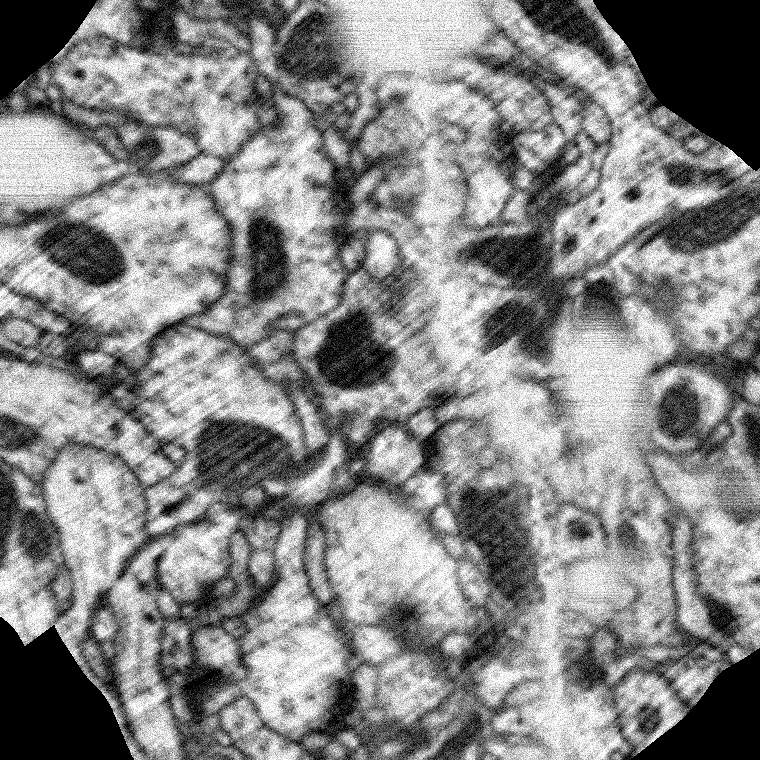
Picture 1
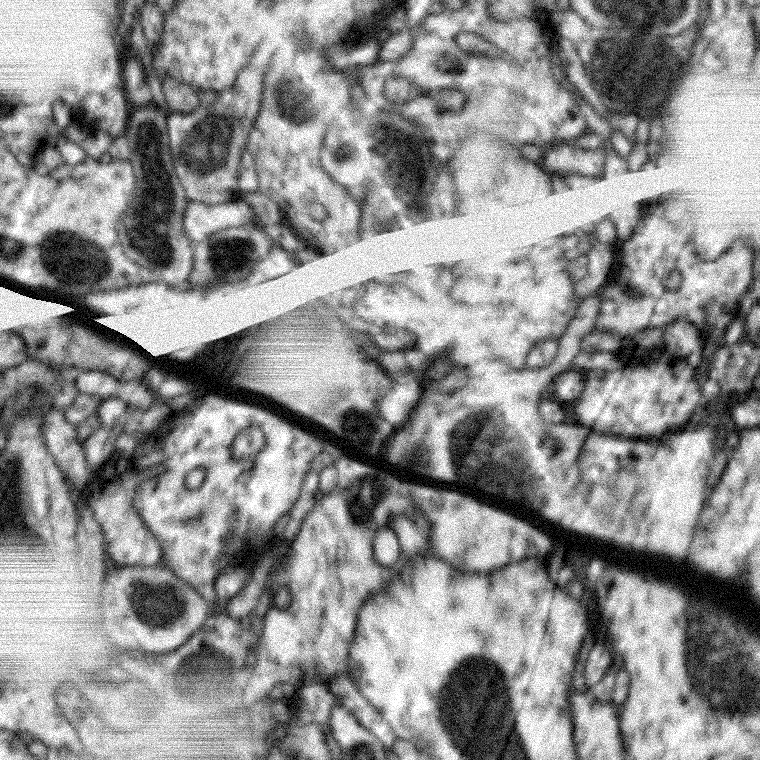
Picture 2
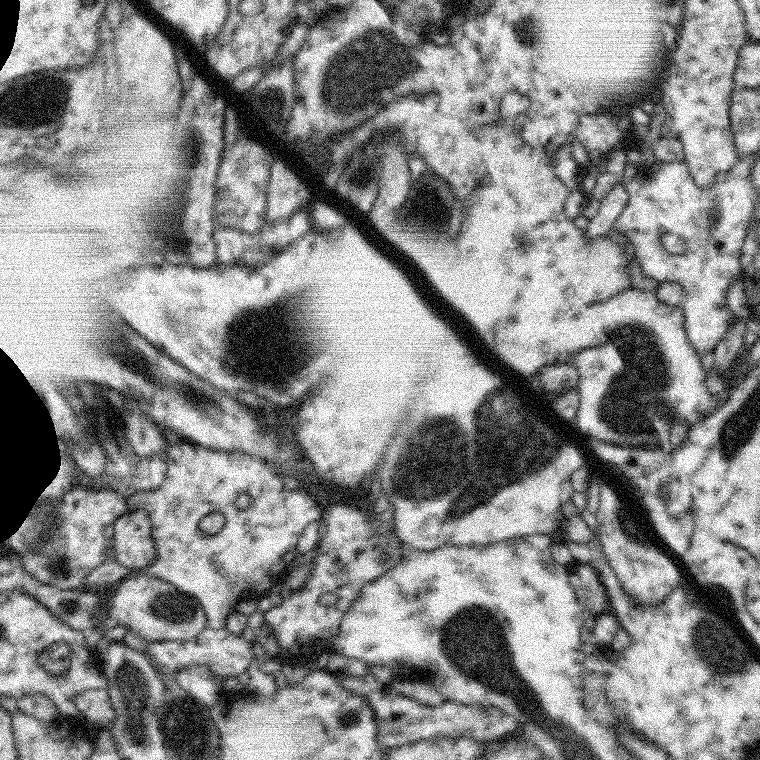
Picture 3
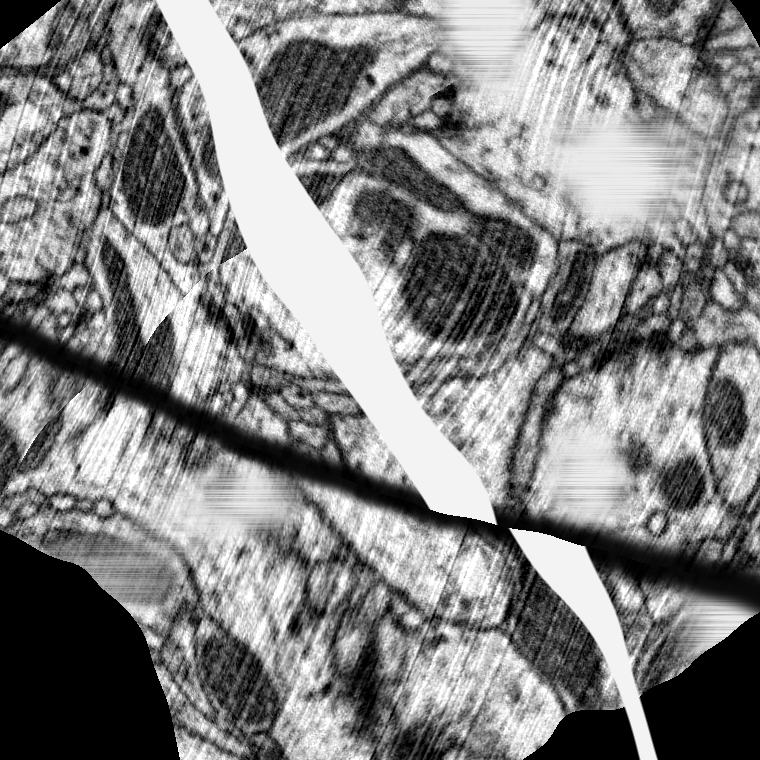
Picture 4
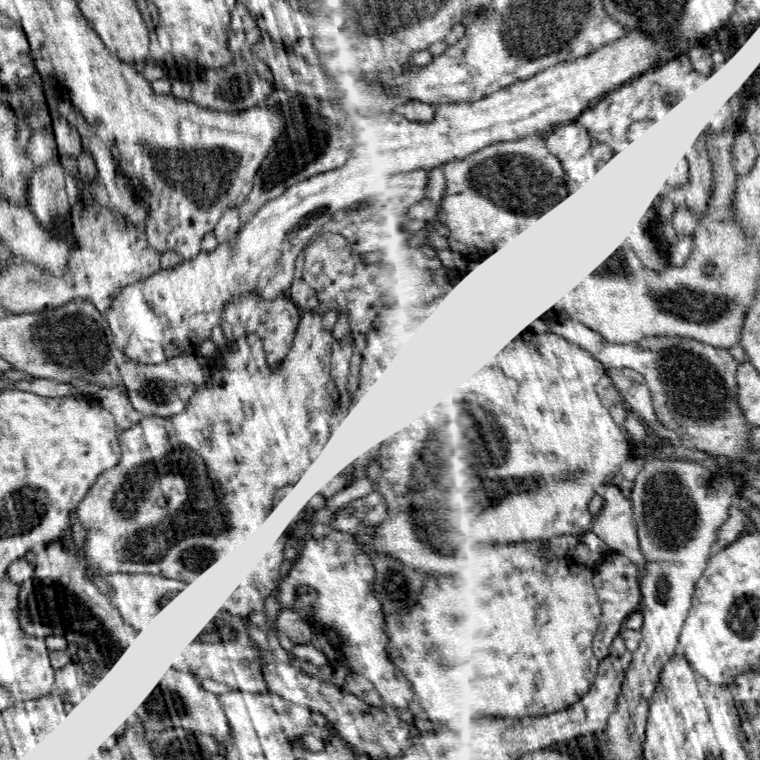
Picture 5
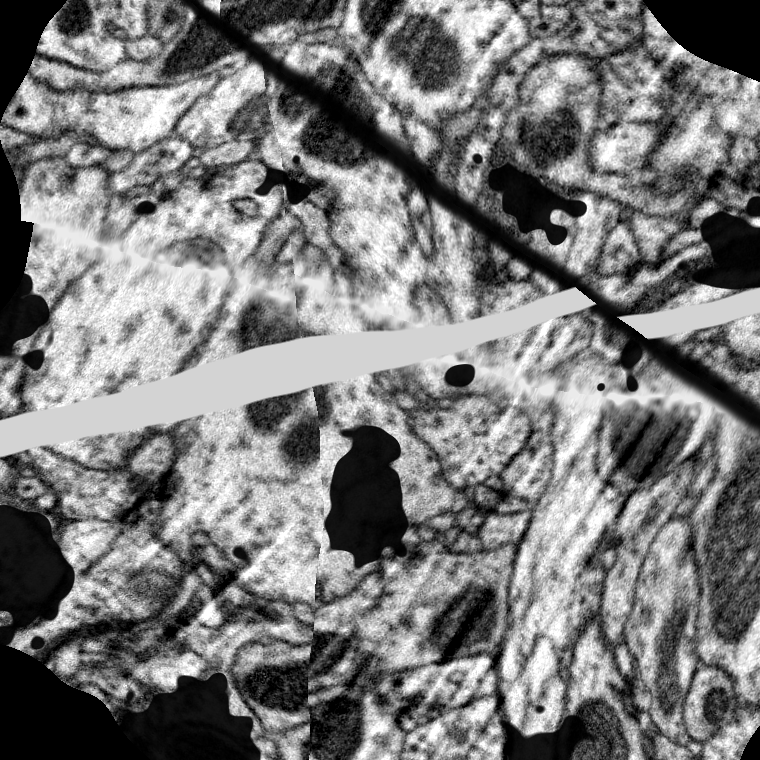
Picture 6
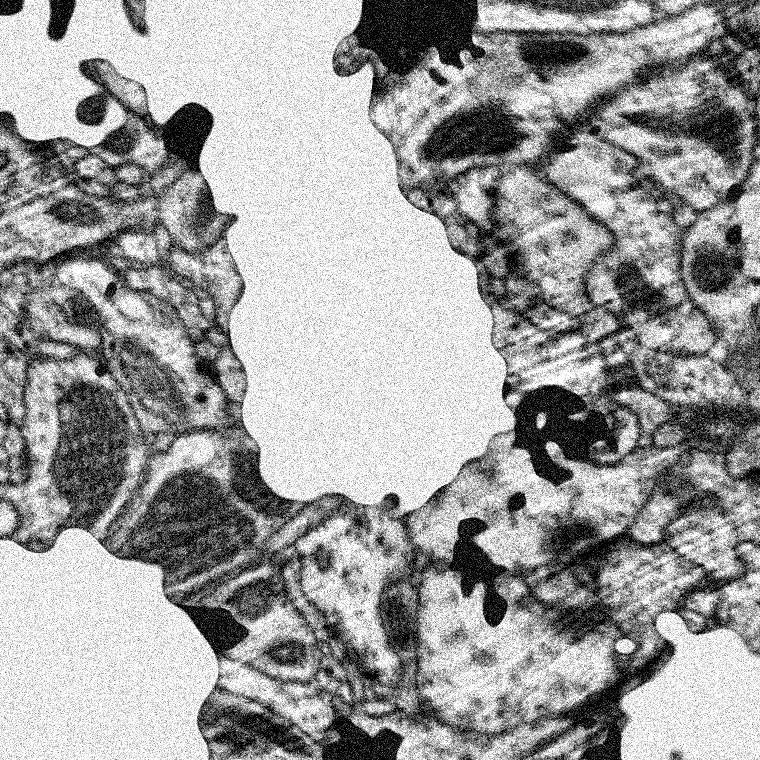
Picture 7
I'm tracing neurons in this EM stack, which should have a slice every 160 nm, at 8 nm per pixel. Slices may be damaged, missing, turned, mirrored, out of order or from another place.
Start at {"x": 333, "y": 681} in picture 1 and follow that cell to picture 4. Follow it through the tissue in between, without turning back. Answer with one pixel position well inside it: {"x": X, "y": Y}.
{"x": 60, "y": 180}

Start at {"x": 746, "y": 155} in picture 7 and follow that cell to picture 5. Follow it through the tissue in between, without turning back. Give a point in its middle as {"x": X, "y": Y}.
{"x": 641, "y": 99}

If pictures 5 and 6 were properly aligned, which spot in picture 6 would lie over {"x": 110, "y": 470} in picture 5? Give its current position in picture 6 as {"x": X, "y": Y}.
{"x": 375, "y": 92}

